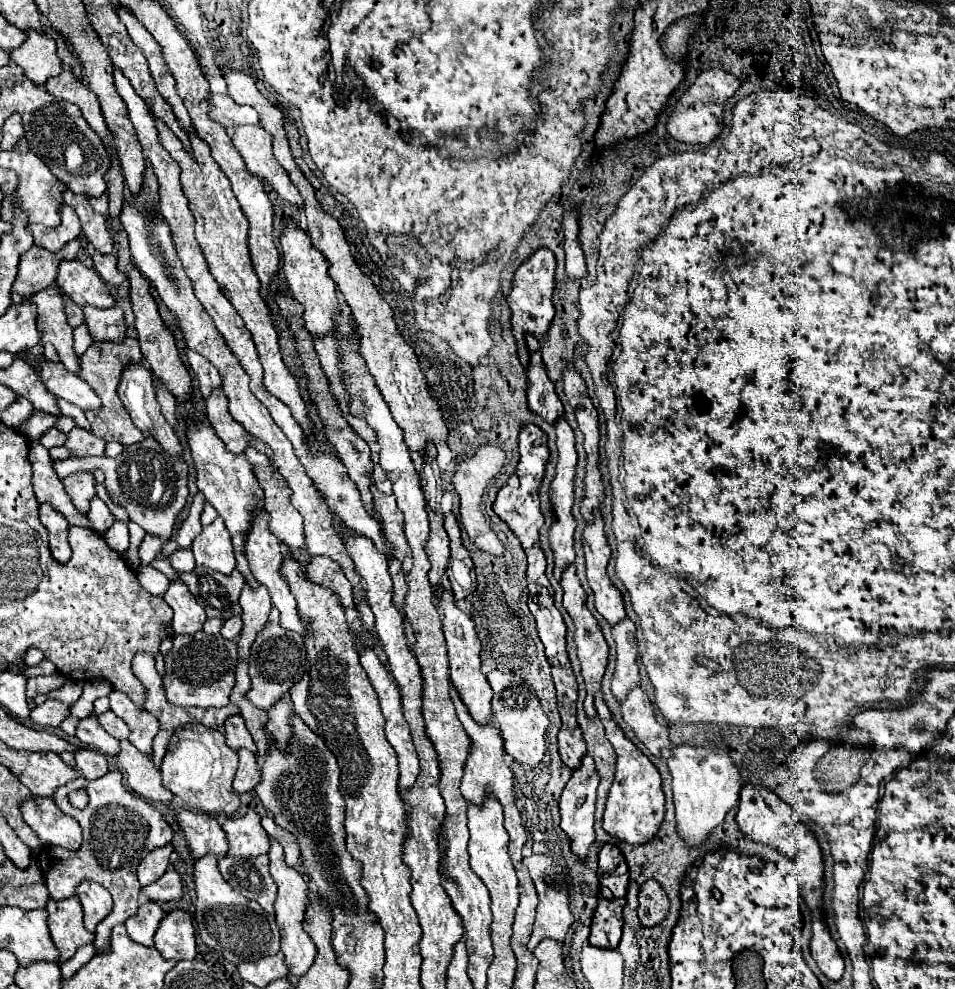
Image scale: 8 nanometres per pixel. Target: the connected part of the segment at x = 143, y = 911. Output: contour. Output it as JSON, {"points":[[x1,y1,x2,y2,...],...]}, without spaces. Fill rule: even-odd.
{"points":[[146,901,146,903,140,903,138,913,132,915,124,925,126,925,132,941,152,947,154,945,154,933,158,929,162,917,164,917,162,907,152,903,152,901]]}

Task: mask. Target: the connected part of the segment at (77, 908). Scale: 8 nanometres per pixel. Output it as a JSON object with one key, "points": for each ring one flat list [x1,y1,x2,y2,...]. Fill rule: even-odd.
{"points":[[76,895,62,901,48,899,46,909,48,909,48,929,60,953,58,963,68,961,78,947,94,941,94,933,84,929,82,905]]}

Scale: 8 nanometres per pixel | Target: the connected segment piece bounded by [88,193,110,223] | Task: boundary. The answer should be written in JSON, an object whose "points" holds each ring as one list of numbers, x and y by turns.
{"points":[[104,193,100,197,90,197,88,195,88,199,90,199,90,205,94,207,94,211,96,213,102,213,106,217,106,221,110,223,110,215,108,215,108,193]]}

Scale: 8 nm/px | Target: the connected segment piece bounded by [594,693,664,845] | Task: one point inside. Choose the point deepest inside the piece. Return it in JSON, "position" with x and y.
{"position":[634,811]}

